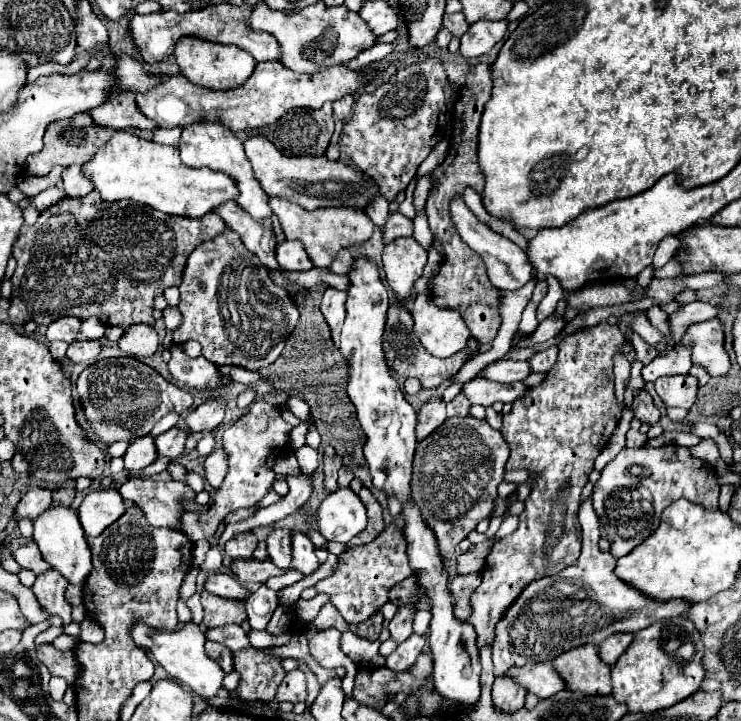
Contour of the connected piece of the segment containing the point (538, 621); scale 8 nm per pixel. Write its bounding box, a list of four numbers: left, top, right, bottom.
[493,498,689,676]

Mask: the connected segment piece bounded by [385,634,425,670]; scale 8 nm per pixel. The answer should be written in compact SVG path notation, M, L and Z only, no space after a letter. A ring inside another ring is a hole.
M413 634L409 636L405 642L399 644L399 648L387 656L387 668L391 670L407 670L415 664L419 652L423 650L425 646L425 636L419 636L419 634Z

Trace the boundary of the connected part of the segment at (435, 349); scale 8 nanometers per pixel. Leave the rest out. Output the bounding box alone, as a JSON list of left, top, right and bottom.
[411,296,471,358]

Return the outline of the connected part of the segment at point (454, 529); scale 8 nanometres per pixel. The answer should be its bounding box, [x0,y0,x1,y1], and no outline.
[411,416,509,558]

